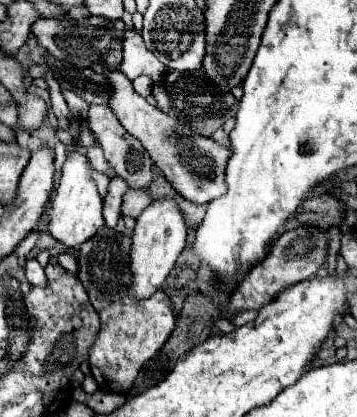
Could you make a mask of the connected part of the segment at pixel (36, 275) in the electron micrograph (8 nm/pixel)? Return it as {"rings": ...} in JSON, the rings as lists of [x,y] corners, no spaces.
{"rings":[[[28,260],[26,262],[26,278],[32,286],[42,286],[44,288],[48,284],[44,268],[38,264],[38,260]]]}

